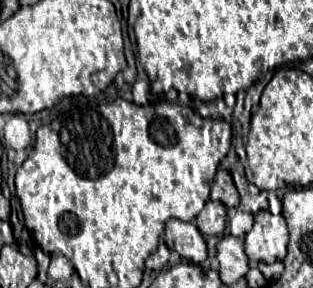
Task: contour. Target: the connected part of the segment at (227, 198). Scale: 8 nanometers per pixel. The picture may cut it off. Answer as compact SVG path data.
M222 167L216 171L216 179L212 183L210 199L224 203L228 209L236 207L240 203L240 197L238 197L238 191L234 187L234 181L232 181L230 173L226 169L222 169Z

